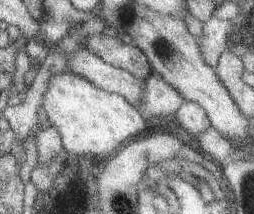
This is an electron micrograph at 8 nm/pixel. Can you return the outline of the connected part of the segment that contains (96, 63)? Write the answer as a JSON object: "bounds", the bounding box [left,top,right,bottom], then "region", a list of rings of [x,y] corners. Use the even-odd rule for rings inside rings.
{"bounds":[67,47,146,107],"region":[[[86,47],[69,56],[67,68],[98,88],[121,94],[132,106],[139,107],[143,101],[146,79],[138,78],[127,70],[108,64]]]}

